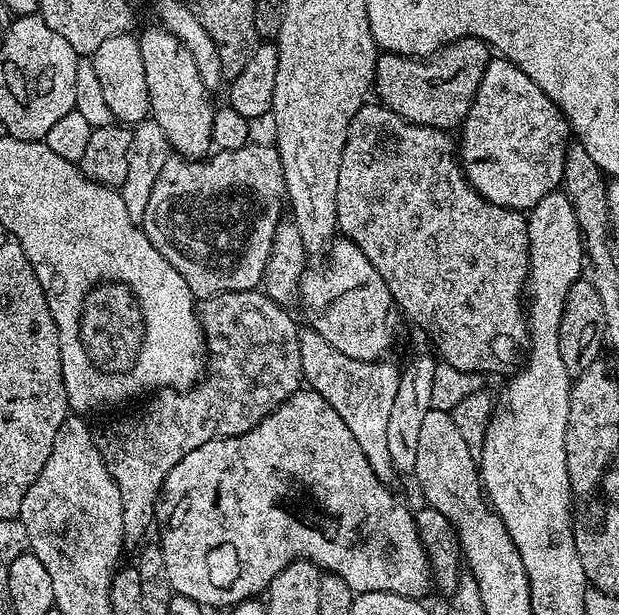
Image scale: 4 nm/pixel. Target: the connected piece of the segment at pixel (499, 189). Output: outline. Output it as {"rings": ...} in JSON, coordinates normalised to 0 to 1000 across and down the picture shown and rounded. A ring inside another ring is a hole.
{"rings":[[[795,94],[787,102],[742,218],[738,254],[754,296],[771,315],[777,315],[777,322],[793,332],[855,341],[874,328],[880,315],[898,311],[910,298],[911,250],[916,249],[919,233],[918,198],[903,172],[884,158],[880,146],[874,146],[874,140],[868,140],[868,133],[861,133],[861,127],[855,127],[855,120],[848,120],[829,101]]]}

